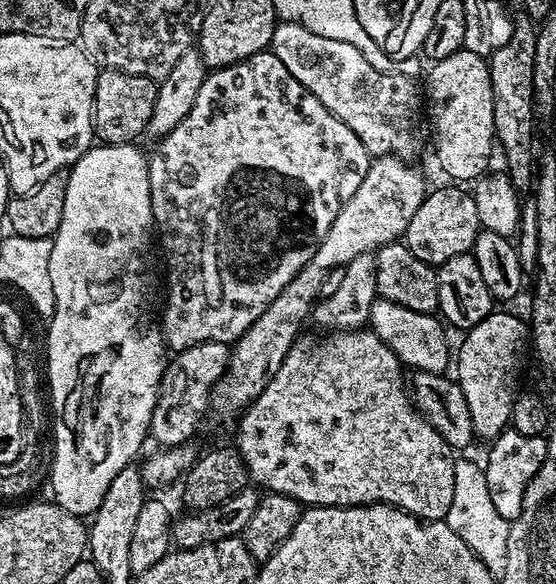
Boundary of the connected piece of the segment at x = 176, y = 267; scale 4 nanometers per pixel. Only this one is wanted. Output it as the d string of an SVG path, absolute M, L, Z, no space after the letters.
M271 50L259 51L248 59L238 61L229 67L217 67L205 74L202 89L198 89L198 97L194 97L194 105L190 113L170 129L170 133L155 144L156 152L148 159L148 180L152 194L152 222L155 230L160 230L160 247L164 250L164 267L168 270L168 300L164 303L164 316L159 316L158 326L165 344L173 352L179 353L199 343L236 342L262 317L262 313L294 281L294 277L314 257L316 246L330 233L330 225L334 225L334 217L342 209L342 205L350 197L354 197L354 189L362 185L362 177L366 177L370 156L368 150L354 137L354 129L342 125L282 61L272 54Z

